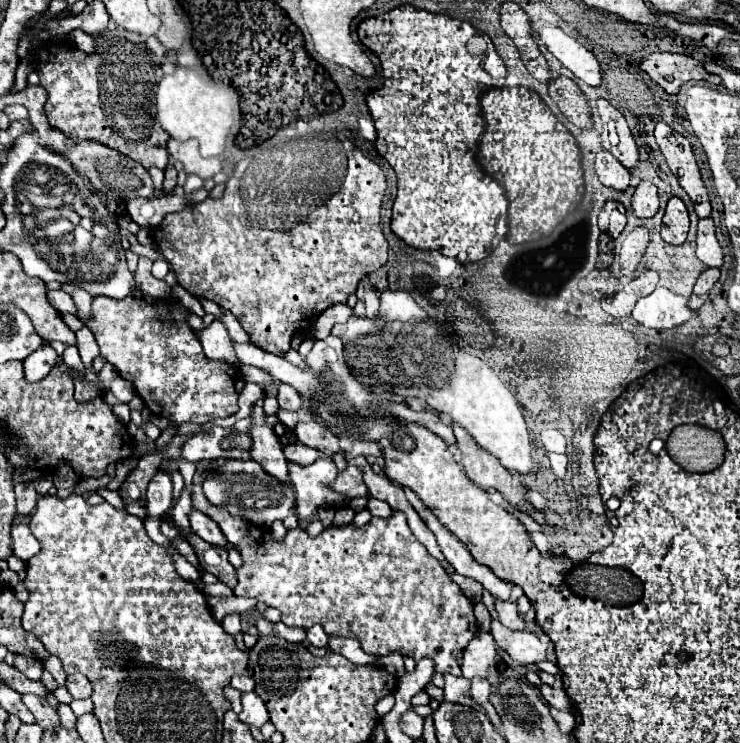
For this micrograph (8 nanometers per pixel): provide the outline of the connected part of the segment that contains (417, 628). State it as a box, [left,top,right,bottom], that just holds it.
[192,460,480,676]

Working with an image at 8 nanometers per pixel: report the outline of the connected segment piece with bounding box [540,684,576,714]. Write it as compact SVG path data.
M542 684L540 686L540 692L542 692L542 696L544 696L544 700L552 706L552 708L556 708L556 710L562 710L562 712L570 712L570 714L574 714L576 712L576 706L572 704L572 700L566 696L566 692L560 688L552 688L552 686L546 686L546 684Z

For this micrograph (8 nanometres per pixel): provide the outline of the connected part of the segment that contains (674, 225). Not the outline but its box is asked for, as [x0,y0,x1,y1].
[662,198,688,244]

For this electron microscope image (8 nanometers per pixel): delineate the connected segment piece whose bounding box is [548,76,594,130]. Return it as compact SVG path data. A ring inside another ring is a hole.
M566 76L554 78L548 84L550 98L558 104L562 114L574 122L574 126L580 126L582 130L592 128L592 118L590 118L590 106L578 84Z

